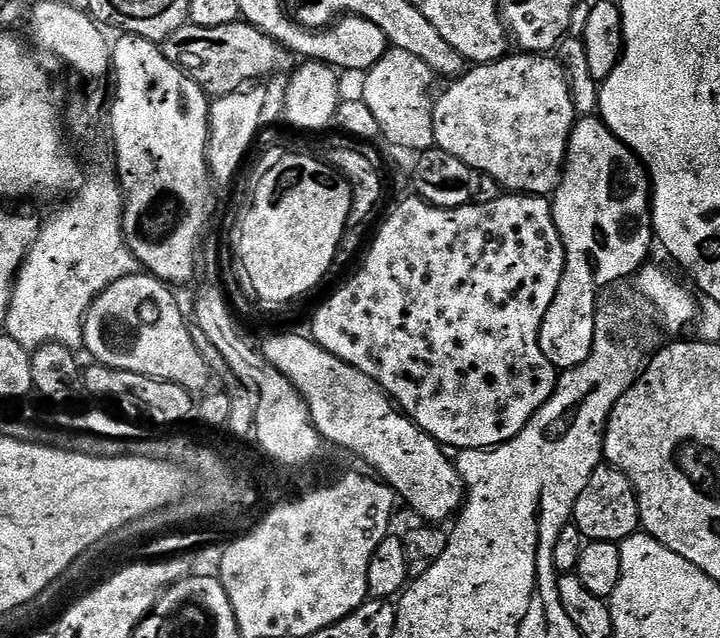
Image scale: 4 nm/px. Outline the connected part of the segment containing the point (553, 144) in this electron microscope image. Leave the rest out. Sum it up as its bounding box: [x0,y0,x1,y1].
[433,54,578,197]

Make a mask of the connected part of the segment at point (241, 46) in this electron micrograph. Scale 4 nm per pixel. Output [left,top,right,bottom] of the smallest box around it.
[162,22,294,97]

